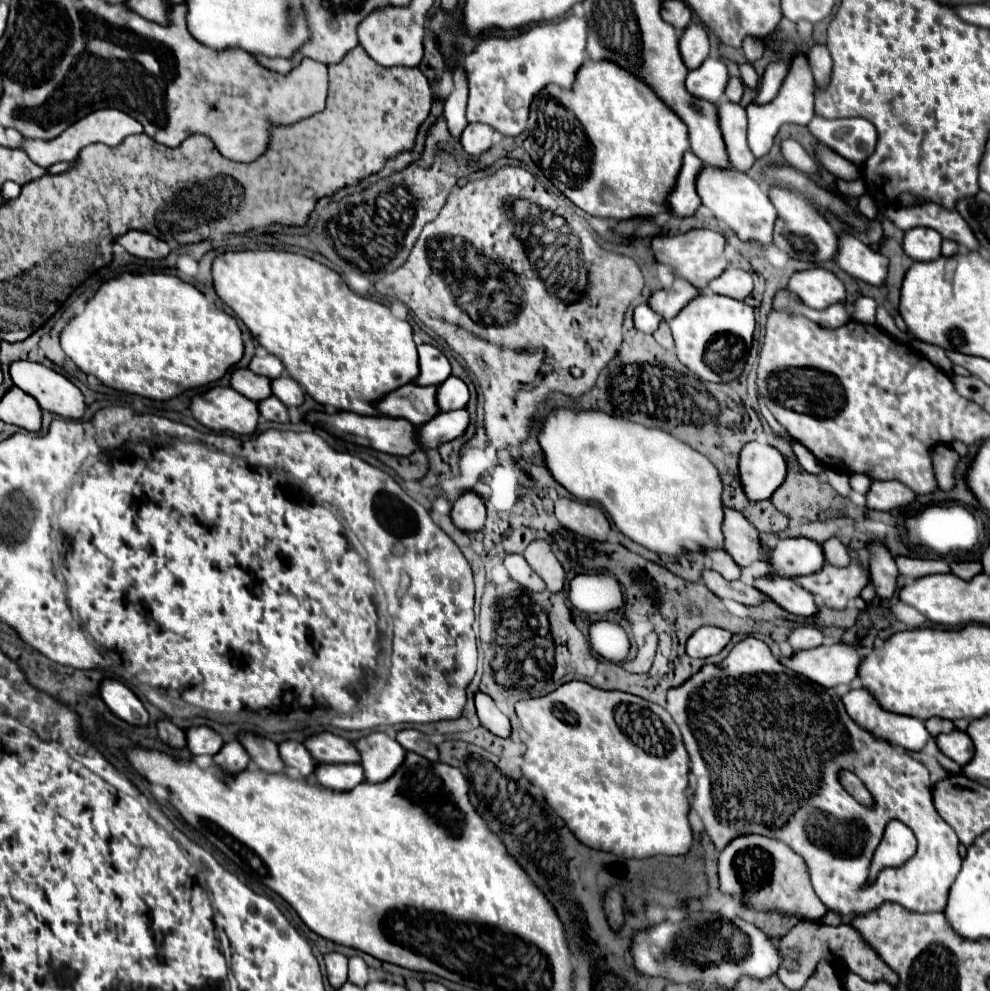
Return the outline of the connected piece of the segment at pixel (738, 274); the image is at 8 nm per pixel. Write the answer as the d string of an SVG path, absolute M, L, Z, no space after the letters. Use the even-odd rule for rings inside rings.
M728 267L720 277L712 279L706 289L700 293L724 295L724 297L744 301L752 293L752 275L748 271Z

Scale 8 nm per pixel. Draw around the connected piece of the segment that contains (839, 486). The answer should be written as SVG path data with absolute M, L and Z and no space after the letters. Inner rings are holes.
M826 469L826 481L844 497L848 497L850 493L850 485L848 485L848 475L842 471L834 471L834 469Z

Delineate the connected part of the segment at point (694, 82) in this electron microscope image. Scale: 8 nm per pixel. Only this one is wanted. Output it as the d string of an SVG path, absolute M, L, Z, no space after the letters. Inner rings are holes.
M708 57L698 69L688 73L686 87L692 95L718 103L724 95L724 87L728 83L728 69L720 59Z

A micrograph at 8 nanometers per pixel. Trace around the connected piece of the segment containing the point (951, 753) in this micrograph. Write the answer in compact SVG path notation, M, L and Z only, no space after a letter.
M958 729L956 733L938 735L936 743L938 743L938 749L940 749L946 757L954 759L958 765L966 765L966 763L972 759L972 753L974 753L974 749L972 749L972 739L968 737L966 731L960 731L960 729Z

